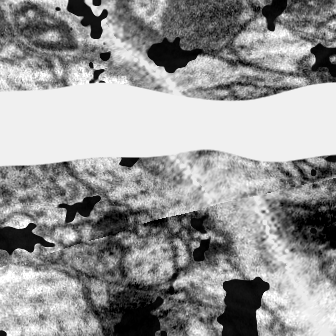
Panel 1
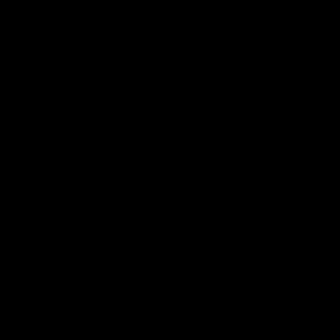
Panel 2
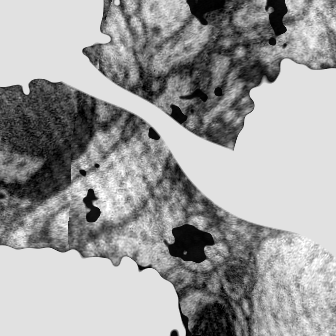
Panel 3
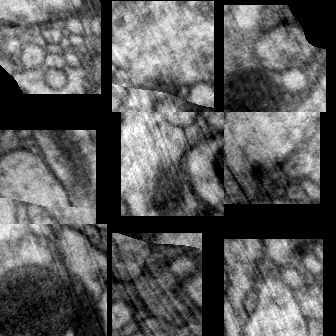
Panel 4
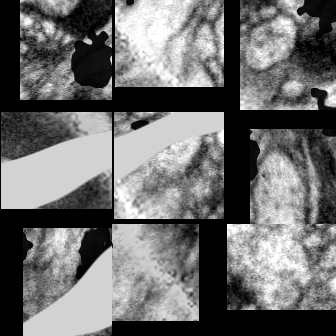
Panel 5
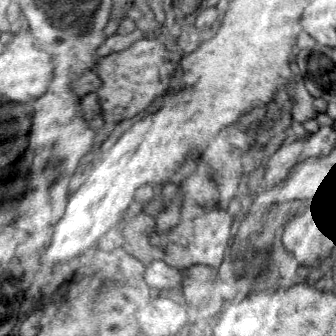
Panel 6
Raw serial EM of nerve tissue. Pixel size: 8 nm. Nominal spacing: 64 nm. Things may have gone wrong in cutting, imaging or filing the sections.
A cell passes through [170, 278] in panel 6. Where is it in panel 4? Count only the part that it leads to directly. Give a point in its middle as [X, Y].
[116, 314]

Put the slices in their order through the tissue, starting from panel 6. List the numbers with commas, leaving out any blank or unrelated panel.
6, 1, 3, 5, 4

